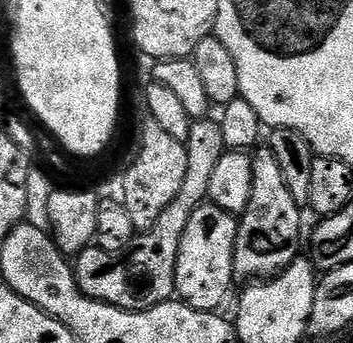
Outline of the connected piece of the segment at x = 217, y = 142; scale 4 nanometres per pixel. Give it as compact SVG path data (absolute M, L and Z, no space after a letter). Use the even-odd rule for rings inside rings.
M210 117L192 121L186 144L189 152L189 172L185 172L185 185L177 195L177 200L173 200L173 204L169 204L169 208L161 212L157 224L136 233L129 248L121 252L110 254L100 246L92 244L74 259L75 279L85 296L122 310L148 310L176 297L175 273L181 235L189 225L189 216L193 216L193 212L197 212L197 208L207 202L211 173L217 160L221 160L227 150L225 136L221 136L218 121Z

